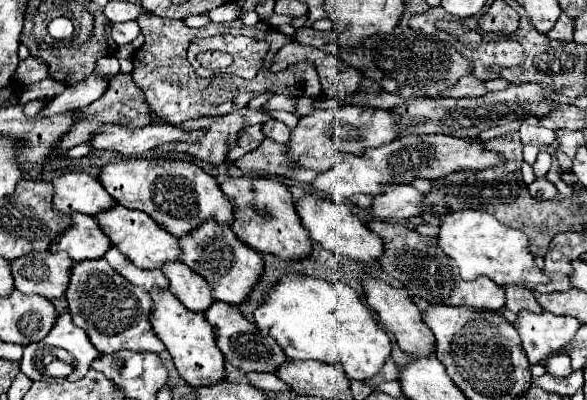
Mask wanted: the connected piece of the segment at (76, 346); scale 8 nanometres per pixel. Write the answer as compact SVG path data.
M70 314L58 316L54 330L42 340L42 346L64 348L74 358L74 380L80 380L90 370L90 364L100 358L100 352L92 346L86 332L74 326Z

